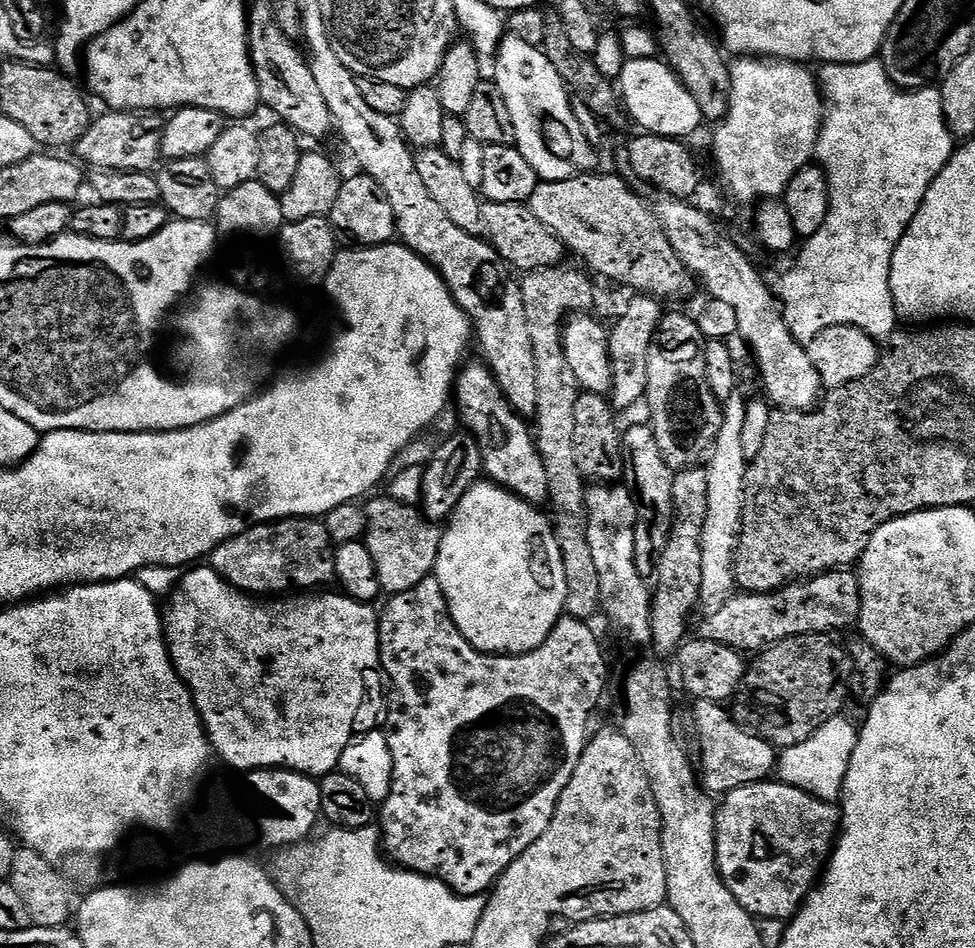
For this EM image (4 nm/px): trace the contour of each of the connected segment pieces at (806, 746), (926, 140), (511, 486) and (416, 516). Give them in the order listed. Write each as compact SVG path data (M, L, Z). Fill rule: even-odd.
M841 714L830 718L830 722L826 722L814 735L806 738L806 742L798 742L798 746L783 749L778 756L779 783L794 786L819 800L839 801L858 735L857 725L852 725L846 717L847 715Z
M873 58L861 64L826 64L819 70L821 72L818 72L818 83L824 101L824 118L820 125L820 137L816 143L814 156L819 167L824 169L824 175L828 178L828 213L826 214L826 222L822 222L820 229L813 236L807 237L805 244L808 245L801 250L796 265L785 274L784 289L779 289L778 295L784 301L784 315L788 322L788 328L791 329L794 338L805 346L811 344L818 334L822 334L834 326L863 328L873 338L887 338L898 328L896 307L892 304L892 295L890 294L892 255L900 245L902 234L910 226L914 214L918 214L920 203L926 198L926 190L930 190L934 178L938 178L940 171L948 164L948 159L951 158L954 151L954 137L952 131L948 129L948 124L944 121L939 87L929 86L919 90L901 90L892 83L884 69L884 61L879 58Z
M487 363L472 364L457 375L454 385L454 408L460 411L460 420L480 444L483 471L491 483L507 488L529 502L549 499L546 468L536 449L533 433L524 425L525 417L508 403L500 383L492 375Z
M391 498L371 500L366 504L366 527L362 542L370 550L370 558L374 558L378 582L381 589L388 594L409 592L433 575L440 553L441 529L425 519L419 507Z

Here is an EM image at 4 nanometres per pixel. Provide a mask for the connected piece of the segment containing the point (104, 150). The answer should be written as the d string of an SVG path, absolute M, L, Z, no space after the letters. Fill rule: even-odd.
M115 110L105 111L105 116L97 115L89 124L86 134L74 146L75 159L81 165L92 170L103 170L106 172L152 172L156 163L161 163L162 157L160 147L164 134L165 117L160 114L137 114L134 112L117 112Z

